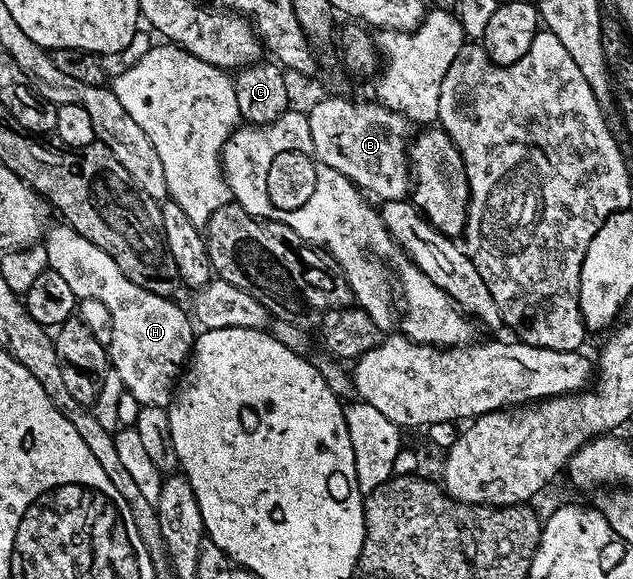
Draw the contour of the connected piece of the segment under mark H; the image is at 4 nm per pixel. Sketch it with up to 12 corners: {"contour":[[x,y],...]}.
{"contour":[[71,227],[47,266],[113,317],[109,363],[145,407],[170,407],[193,319],[133,285]]}

